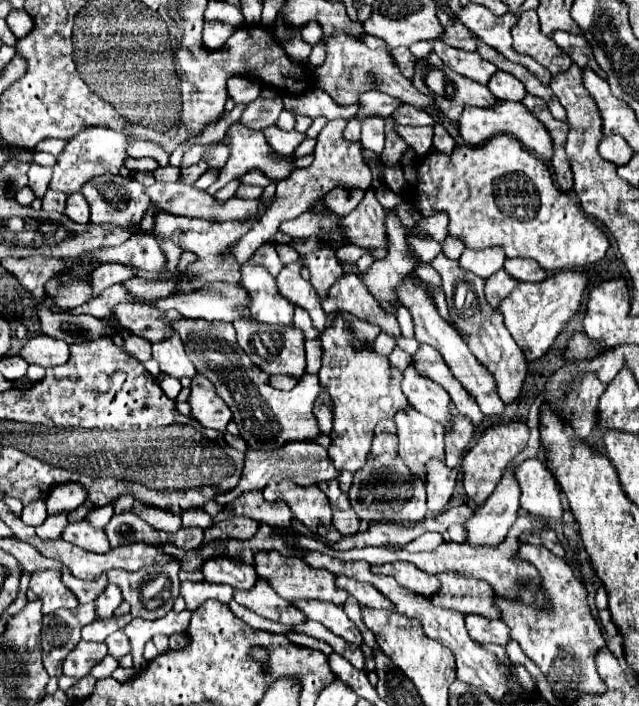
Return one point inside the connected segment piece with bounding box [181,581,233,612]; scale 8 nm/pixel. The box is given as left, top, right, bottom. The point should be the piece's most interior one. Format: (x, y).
(195, 594)

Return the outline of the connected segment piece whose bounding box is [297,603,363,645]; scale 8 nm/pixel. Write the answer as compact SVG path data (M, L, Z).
M297 603L301 607L301 611L313 619L319 621L321 625L325 625L331 633L343 637L345 641L353 643L353 645L361 645L363 637L359 633L359 629L353 625L353 621L349 621L349 617L345 615L345 611L333 603Z

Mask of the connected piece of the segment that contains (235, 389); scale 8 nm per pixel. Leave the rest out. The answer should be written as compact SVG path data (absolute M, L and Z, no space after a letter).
M179 319L171 323L179 333L185 351L195 365L197 373L211 379L217 387L217 395L227 403L233 413L233 421L239 427L241 437L249 449L277 449L289 441L313 441L321 435L317 419L311 411L317 391L315 389L291 389L279 391L267 387L269 375L259 371L245 351L237 345L235 329L231 323L205 321L205 319Z

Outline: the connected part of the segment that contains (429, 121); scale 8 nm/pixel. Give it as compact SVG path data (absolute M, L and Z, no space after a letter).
M403 105L397 113L393 113L393 117L399 121L399 125L427 125L427 127L435 127L435 119L417 107L411 105Z

